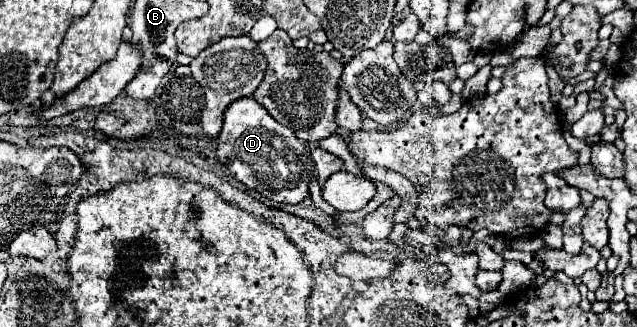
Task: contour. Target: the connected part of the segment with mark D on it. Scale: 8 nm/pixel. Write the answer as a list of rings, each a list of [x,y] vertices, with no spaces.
[[[252,97],[234,101],[224,113],[224,127],[218,135],[218,159],[228,167],[230,175],[260,195],[290,205],[302,203],[310,191],[308,183],[316,175],[308,165],[304,143],[290,129],[284,129],[270,113]]]

